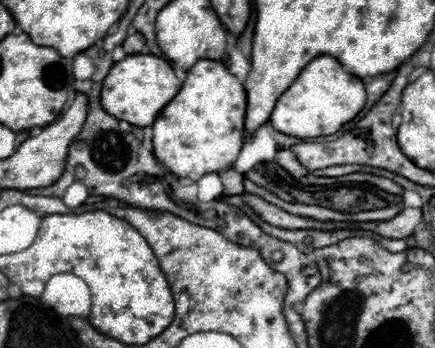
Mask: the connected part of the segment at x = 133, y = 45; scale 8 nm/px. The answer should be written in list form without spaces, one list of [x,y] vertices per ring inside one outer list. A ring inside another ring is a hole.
[[[130,33],[130,35],[126,37],[126,41],[122,43],[122,47],[124,47],[124,51],[126,51],[128,55],[132,55],[132,53],[142,53],[144,47],[146,47],[146,41],[144,41],[144,37],[142,37],[140,33]]]

